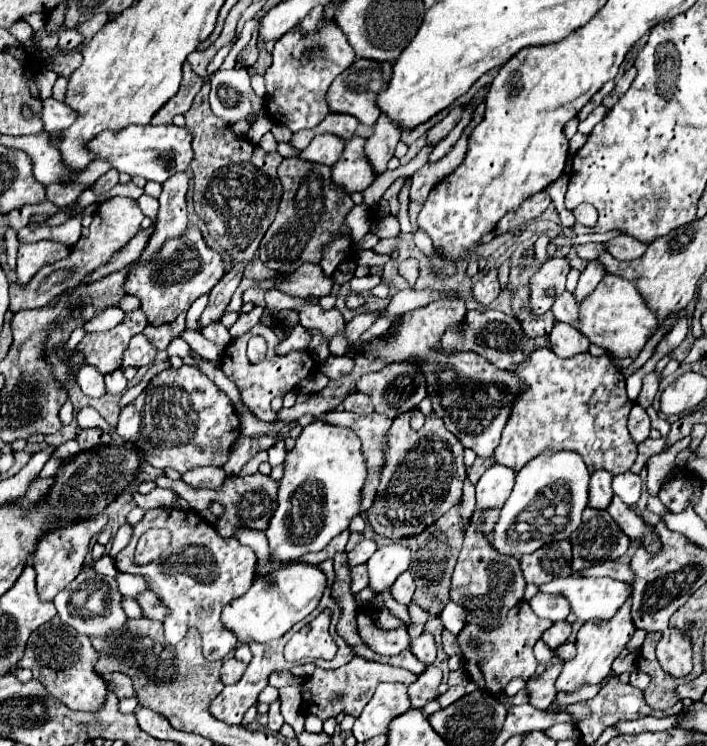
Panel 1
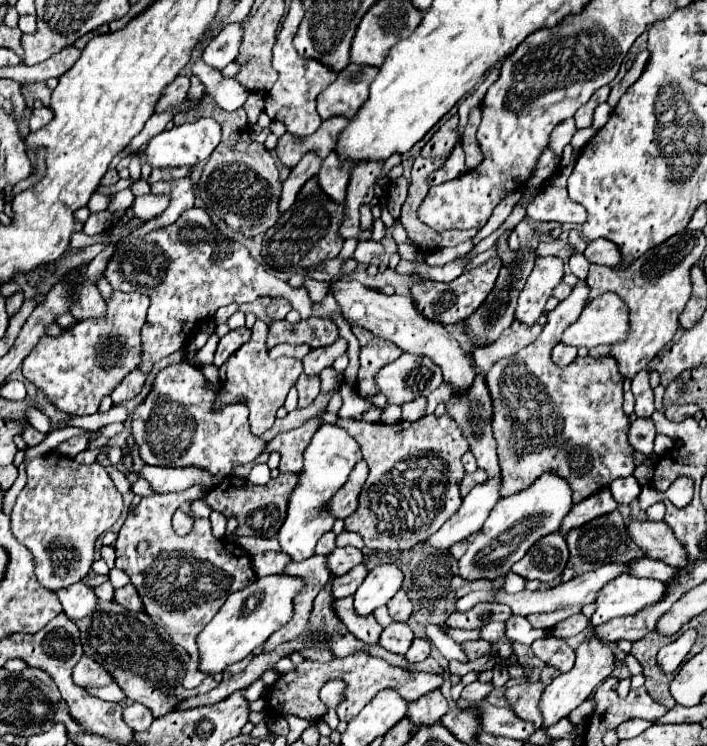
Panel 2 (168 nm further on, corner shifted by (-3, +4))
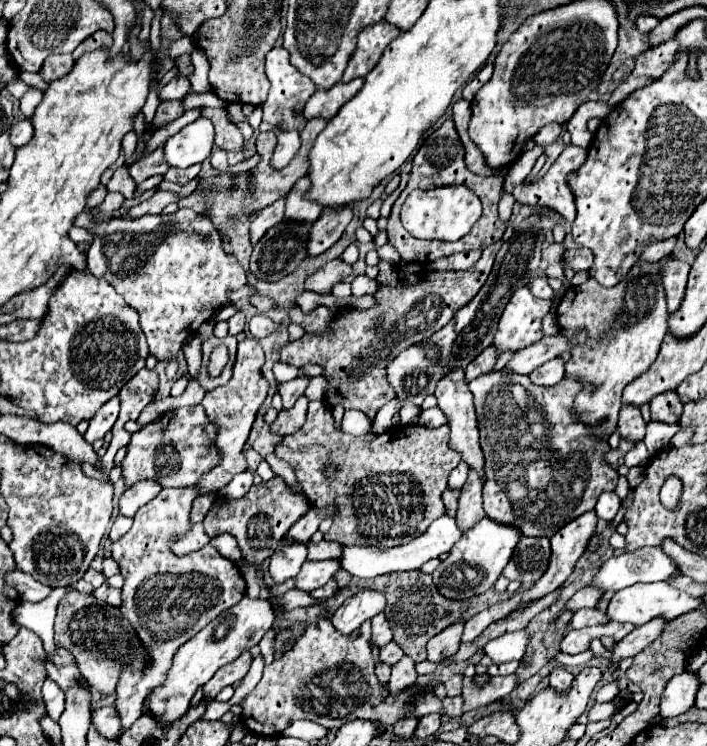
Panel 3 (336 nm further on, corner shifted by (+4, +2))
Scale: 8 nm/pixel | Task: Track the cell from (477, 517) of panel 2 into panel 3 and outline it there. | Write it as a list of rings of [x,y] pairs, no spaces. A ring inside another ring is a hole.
[[[443,515],[439,517],[437,521],[431,523],[431,527],[411,539],[409,543],[405,545],[399,545],[399,547],[393,547],[393,549],[379,549],[379,547],[343,547],[343,555],[339,557],[341,559],[341,565],[345,571],[349,571],[351,575],[357,575],[361,579],[373,579],[377,575],[383,575],[383,573],[391,573],[391,571],[409,571],[409,569],[419,569],[423,563],[427,563],[429,559],[433,557],[439,557],[443,553],[449,553],[451,548],[459,539],[461,539],[463,531],[461,527],[457,525],[457,517],[451,517],[451,515]]]

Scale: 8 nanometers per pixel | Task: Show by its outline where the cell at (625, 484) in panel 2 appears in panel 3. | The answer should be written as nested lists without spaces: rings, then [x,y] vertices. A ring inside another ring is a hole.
[[[605,491],[605,493],[601,493],[595,511],[597,511],[599,519],[611,521],[611,519],[617,515],[619,507],[621,507],[621,499],[619,499],[619,495],[617,495],[615,491]]]

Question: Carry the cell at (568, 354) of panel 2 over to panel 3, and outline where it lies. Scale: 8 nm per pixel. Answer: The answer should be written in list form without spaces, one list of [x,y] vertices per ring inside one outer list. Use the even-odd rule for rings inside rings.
[[[561,357],[551,359],[549,363],[543,363],[541,367],[537,367],[529,377],[537,385],[545,385],[545,387],[555,385],[555,383],[559,383],[565,377],[565,361]]]

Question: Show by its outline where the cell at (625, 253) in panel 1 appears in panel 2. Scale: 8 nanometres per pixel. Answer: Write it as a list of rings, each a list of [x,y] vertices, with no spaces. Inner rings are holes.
[[[596,239],[596,241],[590,241],[586,251],[584,251],[584,257],[590,261],[590,263],[596,263],[596,265],[606,265],[606,267],[612,267],[620,261],[620,253],[618,253],[618,247],[612,245],[610,241],[606,239]]]

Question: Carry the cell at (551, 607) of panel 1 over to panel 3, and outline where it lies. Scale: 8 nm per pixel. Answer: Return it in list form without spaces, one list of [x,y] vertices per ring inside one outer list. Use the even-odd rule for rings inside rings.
[[[641,547],[605,561],[593,575],[591,585],[615,593],[635,583],[665,581],[673,575],[679,575],[679,571],[659,547]]]

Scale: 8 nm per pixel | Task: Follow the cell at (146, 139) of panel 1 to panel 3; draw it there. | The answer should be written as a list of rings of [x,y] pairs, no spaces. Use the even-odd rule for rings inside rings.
[[[199,117],[197,121],[183,127],[179,133],[169,137],[163,145],[165,161],[171,167],[191,167],[195,163],[203,163],[213,147],[215,131],[213,123],[205,117]]]

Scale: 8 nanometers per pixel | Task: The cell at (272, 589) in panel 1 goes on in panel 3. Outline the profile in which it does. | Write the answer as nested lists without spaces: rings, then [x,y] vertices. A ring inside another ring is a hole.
[[[245,595],[237,605],[223,611],[217,619],[213,619],[213,623],[209,623],[209,627],[203,627],[193,639],[179,647],[177,655],[173,657],[173,667],[169,669],[165,685],[151,691],[151,699],[147,705],[149,711],[165,727],[183,717],[197,687],[205,685],[219,667],[237,659],[243,651],[249,651],[253,645],[259,645],[263,635],[273,627],[273,621],[275,609],[267,599],[251,599]]]

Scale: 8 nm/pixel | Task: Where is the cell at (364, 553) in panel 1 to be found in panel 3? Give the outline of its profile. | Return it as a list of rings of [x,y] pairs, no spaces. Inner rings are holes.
[[[327,559],[327,561],[307,561],[299,575],[295,587],[301,591],[313,591],[317,587],[323,587],[335,573],[341,571],[339,559]]]

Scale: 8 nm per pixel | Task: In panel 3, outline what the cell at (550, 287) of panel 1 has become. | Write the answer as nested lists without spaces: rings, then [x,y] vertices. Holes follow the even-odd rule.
[[[529,287],[517,289],[509,299],[501,319],[493,345],[503,351],[519,351],[531,343],[537,343],[541,335],[541,319],[549,313],[551,301],[543,301],[531,293]]]

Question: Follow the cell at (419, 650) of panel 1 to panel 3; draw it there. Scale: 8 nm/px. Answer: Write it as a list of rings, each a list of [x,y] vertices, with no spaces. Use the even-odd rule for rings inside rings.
[[[403,655],[395,665],[393,665],[393,673],[391,673],[391,679],[389,679],[389,691],[393,695],[405,691],[407,687],[411,687],[417,679],[417,673],[415,673],[415,661],[409,657],[409,655]]]

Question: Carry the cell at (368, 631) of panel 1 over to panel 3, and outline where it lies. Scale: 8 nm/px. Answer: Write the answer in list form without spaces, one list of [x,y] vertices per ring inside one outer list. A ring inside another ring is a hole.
[[[389,641],[387,645],[381,647],[381,661],[389,663],[389,665],[397,663],[397,659],[401,659],[401,655],[403,655],[403,651],[395,641]]]

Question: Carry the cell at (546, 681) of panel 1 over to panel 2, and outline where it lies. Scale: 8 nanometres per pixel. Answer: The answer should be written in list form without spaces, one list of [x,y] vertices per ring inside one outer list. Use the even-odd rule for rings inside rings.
[[[526,681],[526,683],[518,683],[518,685],[508,687],[504,697],[520,719],[532,721],[532,725],[536,725],[536,729],[540,729],[542,717],[540,717],[538,701],[540,701],[542,691],[544,691],[544,685],[540,681],[536,681],[536,683]]]

